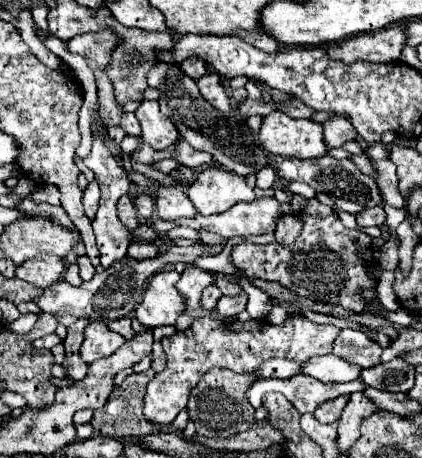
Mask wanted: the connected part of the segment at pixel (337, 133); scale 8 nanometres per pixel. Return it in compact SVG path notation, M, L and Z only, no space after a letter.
M334 116L332 120L324 122L324 144L326 144L326 148L338 148L346 140L352 140L352 138L356 138L356 130L346 118Z

